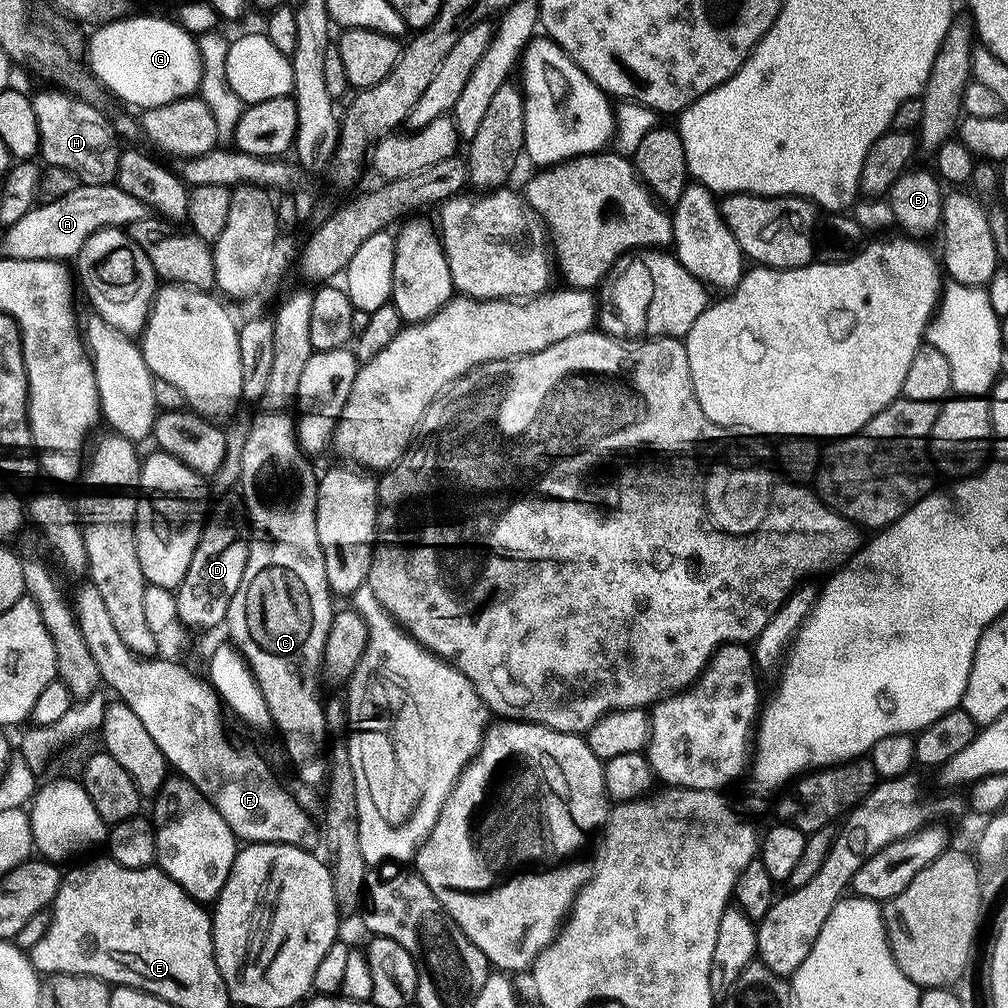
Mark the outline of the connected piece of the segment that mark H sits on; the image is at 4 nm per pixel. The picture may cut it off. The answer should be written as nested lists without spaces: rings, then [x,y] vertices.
[[[63,90],[48,91],[52,92],[40,92],[32,96],[34,114],[38,118],[43,163],[48,168],[61,168],[78,174],[81,185],[116,184],[122,141],[116,135],[111,119]]]

